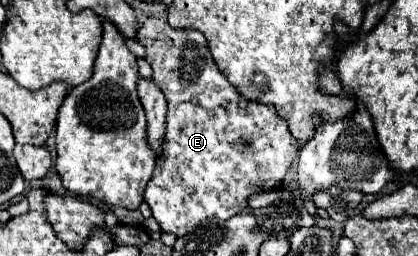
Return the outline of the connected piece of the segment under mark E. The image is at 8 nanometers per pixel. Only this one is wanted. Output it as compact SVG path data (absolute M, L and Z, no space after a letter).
M148 17L138 29L138 39L146 47L146 61L154 71L152 79L156 79L168 101L162 155L156 161L154 175L148 181L144 195L152 209L152 217L158 221L162 231L182 237L188 231L194 231L204 219L230 219L244 211L250 195L280 189L300 151L298 141L288 129L288 121L280 117L272 105L248 101L238 95L238 91L218 71L200 31L172 29L166 19Z

